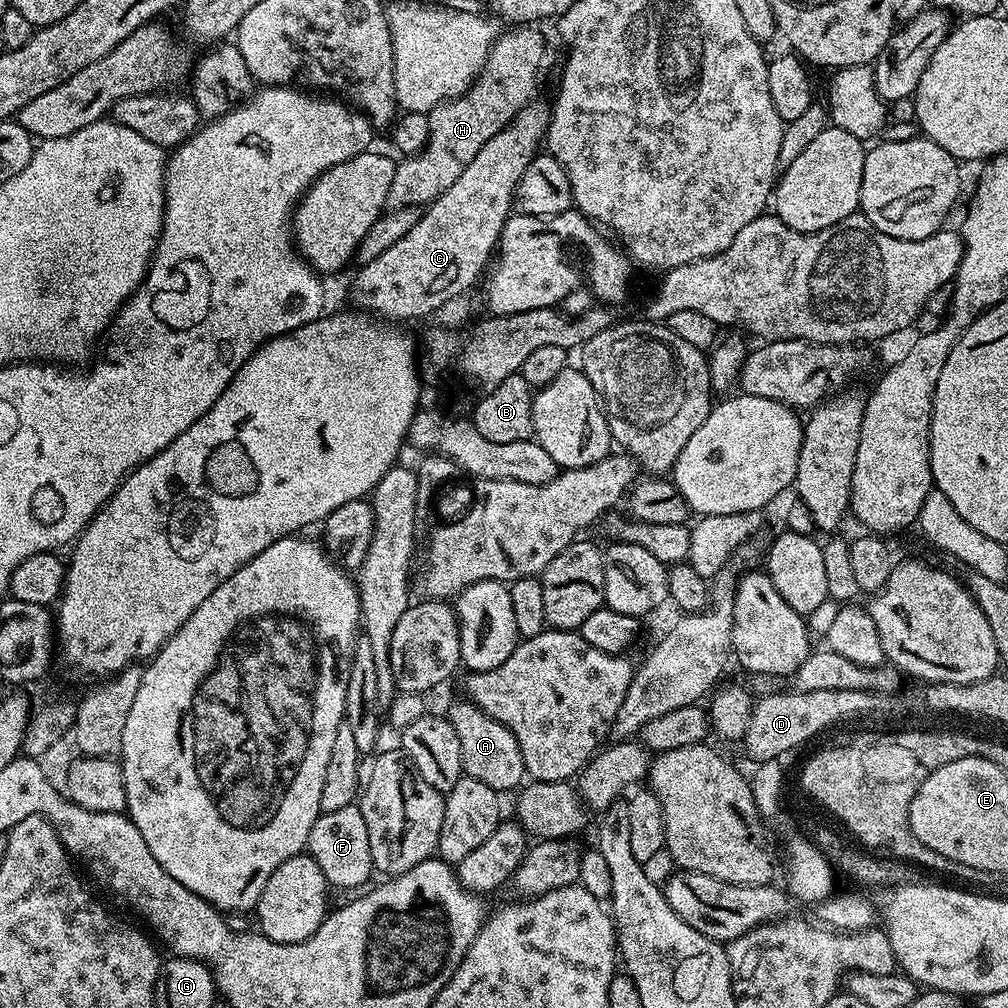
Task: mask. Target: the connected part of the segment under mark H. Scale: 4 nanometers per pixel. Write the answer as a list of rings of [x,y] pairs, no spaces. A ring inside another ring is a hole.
[[[516,26],[511,29],[513,32],[505,31],[497,36],[486,58],[484,68],[472,81],[472,87],[465,90],[462,95],[456,96],[453,100],[444,101],[427,113],[430,122],[430,138],[420,151],[405,155],[397,163],[394,182],[390,182],[388,191],[387,207],[389,209],[412,210],[417,207],[415,204],[427,206],[446,190],[450,190],[450,186],[454,186],[454,181],[458,179],[458,174],[462,174],[462,170],[466,170],[466,166],[474,162],[474,154],[478,154],[478,150],[482,150],[482,146],[486,146],[486,142],[494,138],[494,134],[501,132],[518,114],[518,110],[525,108],[535,97],[532,95],[536,92],[536,75],[544,64],[544,36],[532,28],[535,27]]]

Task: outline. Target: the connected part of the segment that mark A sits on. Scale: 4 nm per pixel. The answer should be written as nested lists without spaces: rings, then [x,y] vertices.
[[[459,698],[446,709],[448,721],[454,726],[454,734],[458,734],[458,746],[462,746],[462,766],[464,775],[478,778],[478,782],[486,782],[498,794],[505,794],[513,788],[519,789],[526,780],[526,769],[520,743],[514,734],[502,722],[490,718],[467,698]]]

